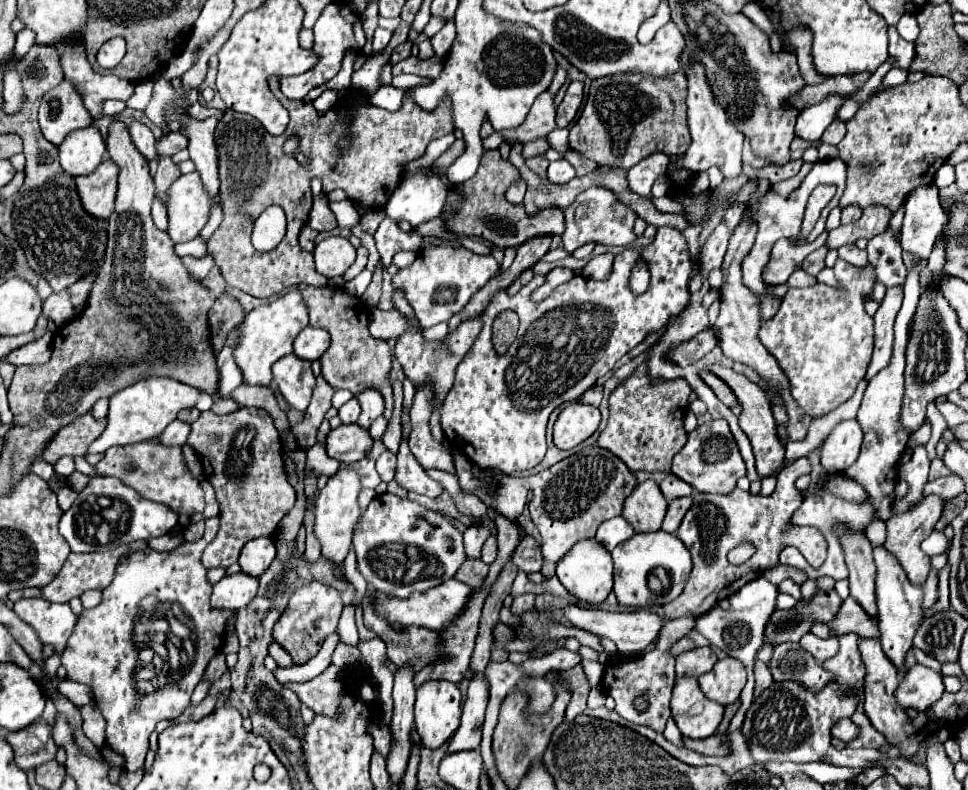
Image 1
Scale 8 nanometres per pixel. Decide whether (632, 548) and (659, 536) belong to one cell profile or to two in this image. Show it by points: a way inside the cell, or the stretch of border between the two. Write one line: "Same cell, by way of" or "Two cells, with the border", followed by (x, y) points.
Same cell, by way of (647, 555)

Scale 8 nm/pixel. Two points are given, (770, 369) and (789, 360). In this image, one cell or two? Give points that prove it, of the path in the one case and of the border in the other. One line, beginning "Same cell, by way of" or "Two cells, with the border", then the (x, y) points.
Two cells, with the border (760, 322), (758, 334), (760, 342), (777, 358), (779, 365), (781, 365), (785, 375), (789, 378), (793, 399), (803, 409), (804, 413), (807, 413)

